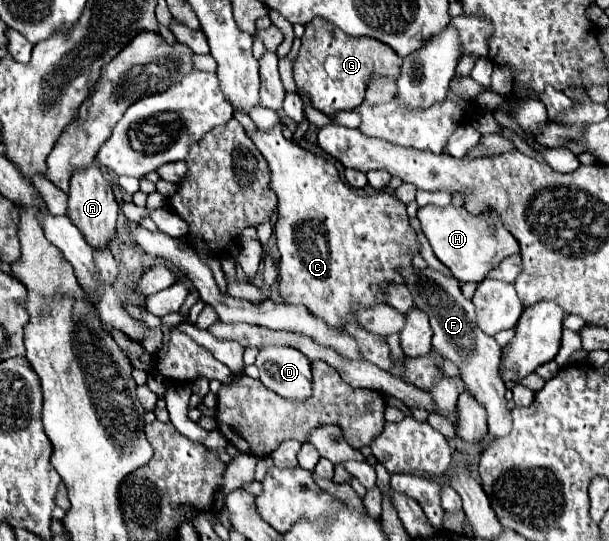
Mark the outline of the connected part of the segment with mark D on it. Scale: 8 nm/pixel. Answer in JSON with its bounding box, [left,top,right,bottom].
[255,348,313,400]

